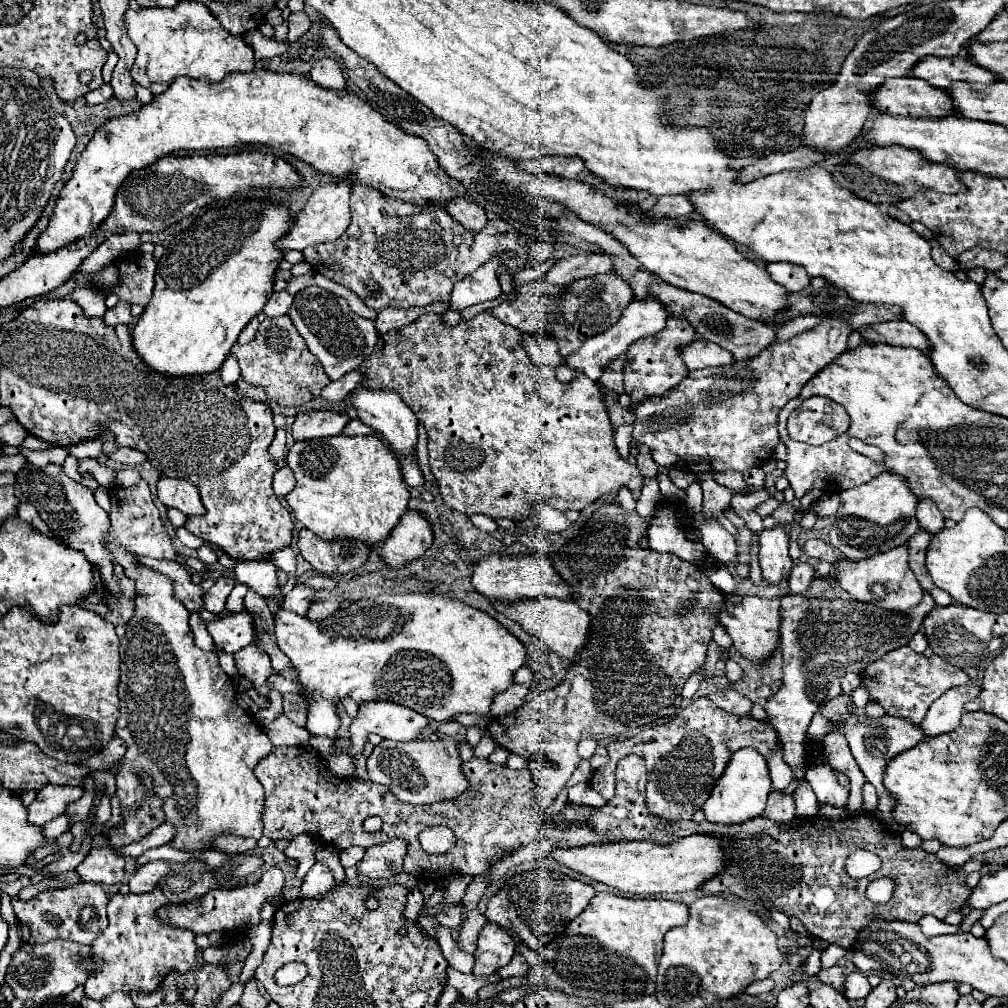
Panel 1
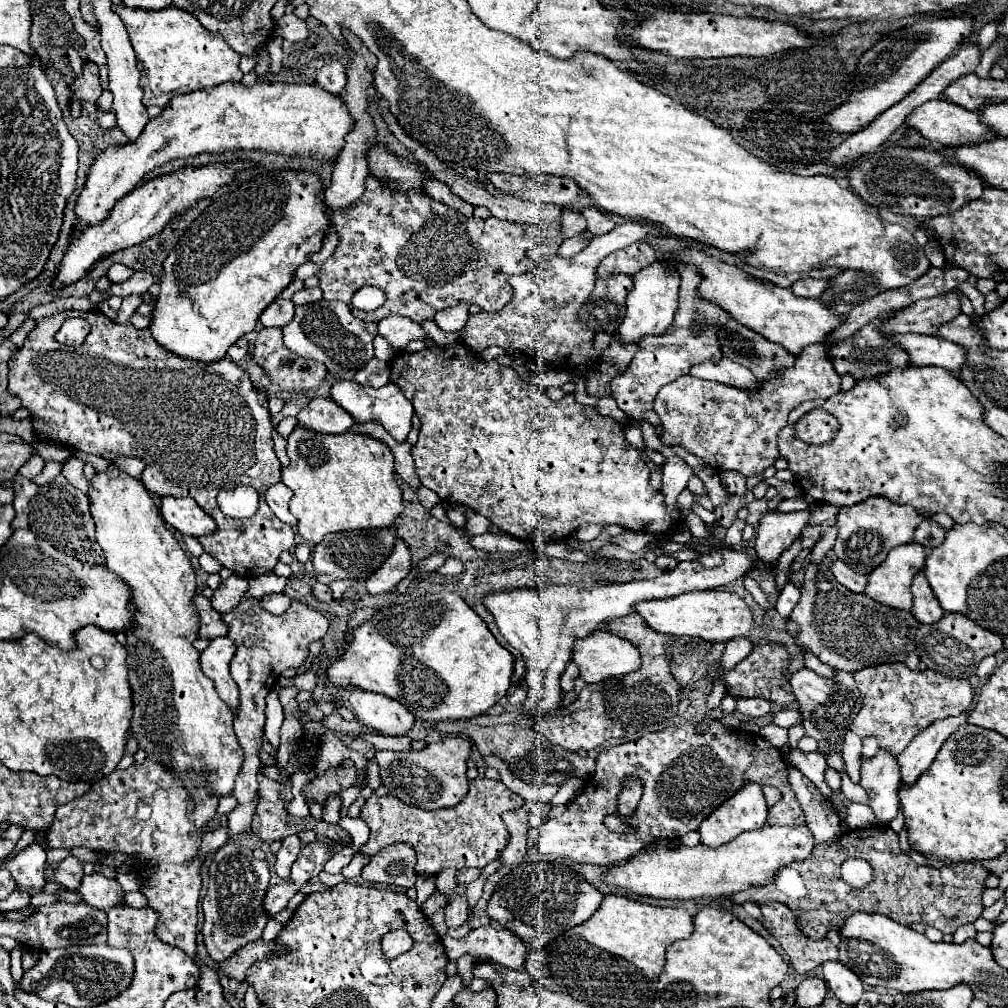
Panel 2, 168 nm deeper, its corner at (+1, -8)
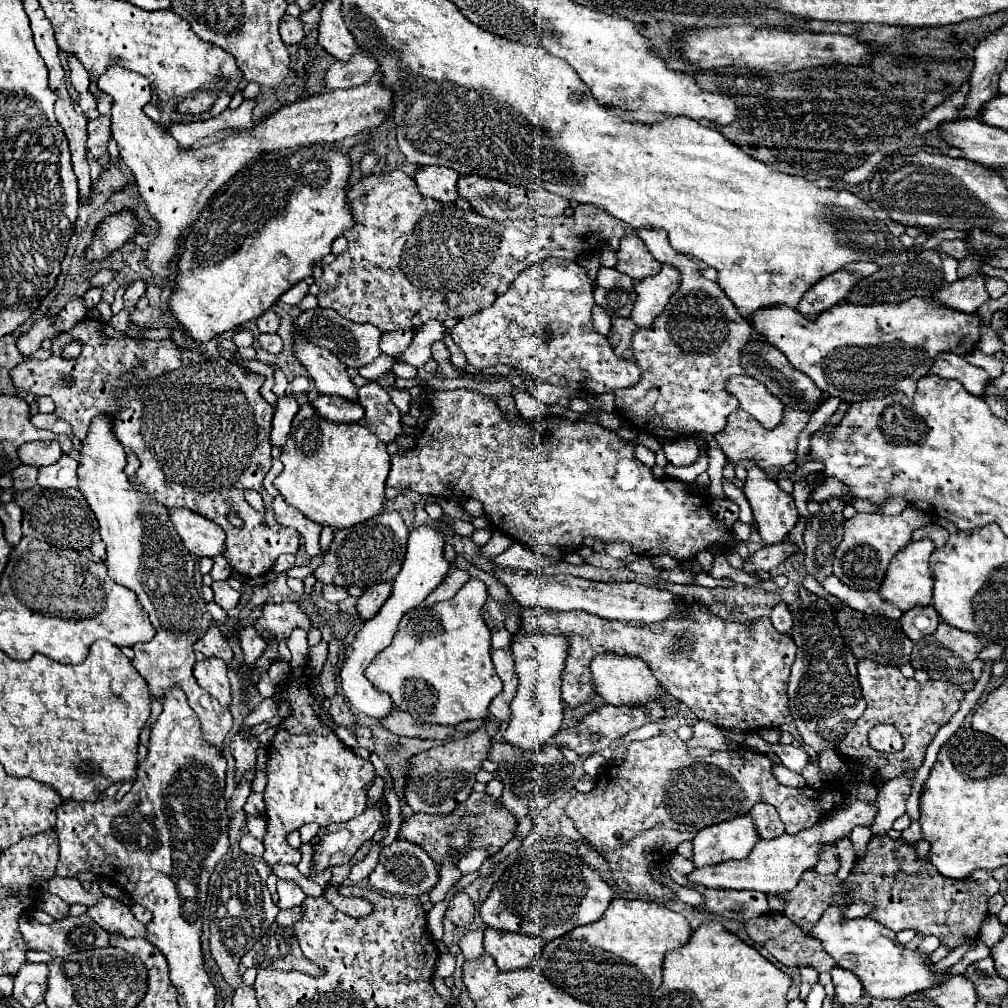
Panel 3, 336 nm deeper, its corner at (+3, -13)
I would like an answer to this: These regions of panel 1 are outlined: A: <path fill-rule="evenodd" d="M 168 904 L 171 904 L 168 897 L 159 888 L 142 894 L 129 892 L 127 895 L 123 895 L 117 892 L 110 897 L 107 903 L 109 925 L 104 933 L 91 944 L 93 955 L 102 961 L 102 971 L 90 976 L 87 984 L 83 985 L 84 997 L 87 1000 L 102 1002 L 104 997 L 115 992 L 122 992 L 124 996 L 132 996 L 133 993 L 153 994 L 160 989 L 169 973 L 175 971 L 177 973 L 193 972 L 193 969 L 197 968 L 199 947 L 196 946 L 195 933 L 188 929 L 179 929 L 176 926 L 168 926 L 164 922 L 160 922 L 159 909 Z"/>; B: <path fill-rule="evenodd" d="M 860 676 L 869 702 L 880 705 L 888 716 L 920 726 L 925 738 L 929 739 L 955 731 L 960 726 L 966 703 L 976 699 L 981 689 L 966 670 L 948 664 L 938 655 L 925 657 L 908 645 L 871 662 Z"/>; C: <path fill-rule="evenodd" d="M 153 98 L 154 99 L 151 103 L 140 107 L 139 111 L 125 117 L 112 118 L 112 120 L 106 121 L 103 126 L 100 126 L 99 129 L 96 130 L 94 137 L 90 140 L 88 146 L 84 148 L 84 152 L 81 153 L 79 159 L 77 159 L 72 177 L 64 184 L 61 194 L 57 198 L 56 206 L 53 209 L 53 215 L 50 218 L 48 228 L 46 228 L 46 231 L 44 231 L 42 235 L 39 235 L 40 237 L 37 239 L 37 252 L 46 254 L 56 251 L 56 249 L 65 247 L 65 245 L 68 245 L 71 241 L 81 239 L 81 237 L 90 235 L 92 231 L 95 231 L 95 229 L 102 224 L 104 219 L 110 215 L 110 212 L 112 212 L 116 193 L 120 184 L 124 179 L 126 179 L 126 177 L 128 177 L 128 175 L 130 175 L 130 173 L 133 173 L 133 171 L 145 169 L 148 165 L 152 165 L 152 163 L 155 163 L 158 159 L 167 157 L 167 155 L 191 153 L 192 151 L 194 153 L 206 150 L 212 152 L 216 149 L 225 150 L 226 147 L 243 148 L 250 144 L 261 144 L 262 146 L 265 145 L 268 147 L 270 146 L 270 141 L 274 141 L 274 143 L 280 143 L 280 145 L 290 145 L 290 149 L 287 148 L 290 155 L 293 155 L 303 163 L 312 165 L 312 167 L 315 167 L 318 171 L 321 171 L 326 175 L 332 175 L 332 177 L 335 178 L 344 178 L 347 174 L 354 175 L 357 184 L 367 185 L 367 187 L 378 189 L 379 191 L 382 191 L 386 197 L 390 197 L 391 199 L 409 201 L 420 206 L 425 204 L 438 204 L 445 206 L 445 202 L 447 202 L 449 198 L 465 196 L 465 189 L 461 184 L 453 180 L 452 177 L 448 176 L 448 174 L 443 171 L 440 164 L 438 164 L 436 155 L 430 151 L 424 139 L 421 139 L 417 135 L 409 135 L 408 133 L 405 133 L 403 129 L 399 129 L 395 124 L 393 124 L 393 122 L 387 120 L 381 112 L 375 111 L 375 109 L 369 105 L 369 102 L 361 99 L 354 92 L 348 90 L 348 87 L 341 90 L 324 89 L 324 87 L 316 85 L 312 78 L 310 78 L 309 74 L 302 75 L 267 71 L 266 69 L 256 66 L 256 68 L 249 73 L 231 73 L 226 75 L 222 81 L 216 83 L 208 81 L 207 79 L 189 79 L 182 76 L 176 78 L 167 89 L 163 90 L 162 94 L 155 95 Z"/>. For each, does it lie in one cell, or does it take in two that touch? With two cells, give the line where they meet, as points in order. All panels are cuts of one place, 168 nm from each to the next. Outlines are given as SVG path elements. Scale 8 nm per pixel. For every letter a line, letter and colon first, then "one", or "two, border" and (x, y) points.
A: one
B: two, border (971, 680), (944, 692), (927, 710), (919, 722), (920, 725)
C: one

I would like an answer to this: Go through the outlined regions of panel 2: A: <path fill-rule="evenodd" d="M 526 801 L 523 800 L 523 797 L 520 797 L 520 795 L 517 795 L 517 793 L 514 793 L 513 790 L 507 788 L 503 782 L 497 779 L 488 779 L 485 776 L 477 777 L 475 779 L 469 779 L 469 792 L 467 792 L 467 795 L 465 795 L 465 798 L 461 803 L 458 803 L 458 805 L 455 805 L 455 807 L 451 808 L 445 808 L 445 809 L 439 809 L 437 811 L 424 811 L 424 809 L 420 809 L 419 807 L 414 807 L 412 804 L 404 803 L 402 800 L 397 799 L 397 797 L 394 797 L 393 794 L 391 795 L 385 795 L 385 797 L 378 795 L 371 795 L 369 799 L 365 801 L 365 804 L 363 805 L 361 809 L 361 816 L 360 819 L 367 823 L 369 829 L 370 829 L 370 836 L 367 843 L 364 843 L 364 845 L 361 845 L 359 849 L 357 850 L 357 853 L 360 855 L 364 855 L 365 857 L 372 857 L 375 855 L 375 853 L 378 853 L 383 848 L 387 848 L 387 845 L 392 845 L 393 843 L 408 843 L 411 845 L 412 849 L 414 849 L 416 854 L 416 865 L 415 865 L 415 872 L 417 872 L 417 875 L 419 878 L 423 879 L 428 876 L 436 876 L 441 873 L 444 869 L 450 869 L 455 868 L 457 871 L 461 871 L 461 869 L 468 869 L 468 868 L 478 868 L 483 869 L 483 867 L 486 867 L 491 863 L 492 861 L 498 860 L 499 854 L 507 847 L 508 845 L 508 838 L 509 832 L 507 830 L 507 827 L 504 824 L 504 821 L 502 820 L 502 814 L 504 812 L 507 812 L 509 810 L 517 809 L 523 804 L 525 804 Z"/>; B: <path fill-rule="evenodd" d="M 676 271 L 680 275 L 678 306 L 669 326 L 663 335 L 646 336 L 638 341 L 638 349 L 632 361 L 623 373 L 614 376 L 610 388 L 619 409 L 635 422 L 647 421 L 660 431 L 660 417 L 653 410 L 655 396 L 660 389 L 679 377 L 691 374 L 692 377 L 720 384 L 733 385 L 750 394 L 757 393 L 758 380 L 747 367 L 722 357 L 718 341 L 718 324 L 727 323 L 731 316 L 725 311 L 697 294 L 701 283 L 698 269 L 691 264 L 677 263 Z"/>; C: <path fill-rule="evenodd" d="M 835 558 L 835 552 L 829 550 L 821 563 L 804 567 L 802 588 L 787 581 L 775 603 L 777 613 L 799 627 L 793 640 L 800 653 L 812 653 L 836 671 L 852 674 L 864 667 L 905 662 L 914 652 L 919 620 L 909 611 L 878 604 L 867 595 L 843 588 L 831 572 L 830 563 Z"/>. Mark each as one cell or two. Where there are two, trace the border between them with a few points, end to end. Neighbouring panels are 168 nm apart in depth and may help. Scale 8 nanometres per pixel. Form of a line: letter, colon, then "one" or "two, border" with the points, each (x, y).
A: one
B: two, border (721, 357), (703, 360), (694, 364), (689, 370), (690, 373)
C: two, border (802, 588), (798, 601), (792, 608), (788, 619)

